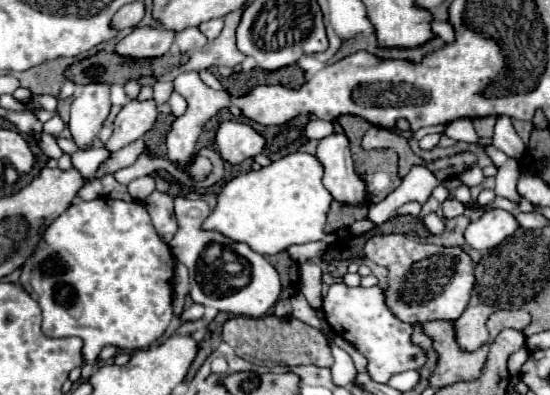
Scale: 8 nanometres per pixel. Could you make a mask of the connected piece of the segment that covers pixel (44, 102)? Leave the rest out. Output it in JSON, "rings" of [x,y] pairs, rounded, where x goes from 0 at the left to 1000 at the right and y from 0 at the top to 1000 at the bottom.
{"rings":[[[64,241],[64,251],[60,251],[56,271],[60,271],[60,276],[85,276],[85,281],[100,281],[100,271],[104,271],[104,251],[100,251],[100,246],[89,246],[89,241],[78,241],[78,246]]]}

